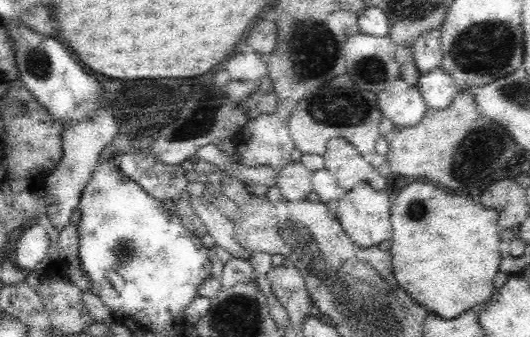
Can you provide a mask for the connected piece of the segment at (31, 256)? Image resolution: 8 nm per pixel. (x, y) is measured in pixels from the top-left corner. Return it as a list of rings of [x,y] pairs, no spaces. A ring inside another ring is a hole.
[[[38,224],[30,226],[20,235],[16,242],[16,264],[24,271],[29,272],[36,268],[47,256],[51,241],[48,232]]]

